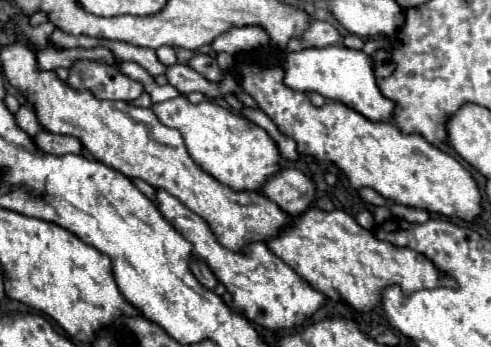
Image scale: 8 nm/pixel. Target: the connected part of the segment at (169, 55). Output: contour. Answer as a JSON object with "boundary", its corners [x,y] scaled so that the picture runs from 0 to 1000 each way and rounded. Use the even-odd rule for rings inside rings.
{"boundary":[[[326,135],[318,144],[320,167],[332,187],[356,187],[360,182],[360,164],[356,164],[356,147],[352,135]]]}

